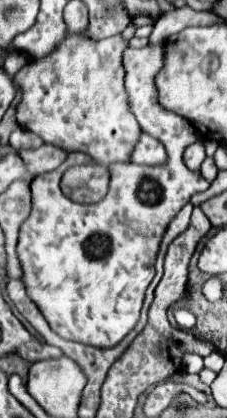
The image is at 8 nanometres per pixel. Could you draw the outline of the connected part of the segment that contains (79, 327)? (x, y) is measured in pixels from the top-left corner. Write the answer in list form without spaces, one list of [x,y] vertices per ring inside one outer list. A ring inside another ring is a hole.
[[[153,45],[143,49],[129,47],[123,53],[125,61],[125,89],[129,93],[131,109],[141,125],[141,129],[153,137],[157,137],[167,149],[167,161],[161,165],[135,165],[135,163],[111,163],[109,165],[109,191],[99,203],[75,203],[67,199],[61,189],[59,181],[61,175],[75,165],[81,165],[81,153],[71,153],[65,165],[59,165],[55,171],[35,177],[33,189],[33,213],[29,221],[21,225],[21,237],[17,243],[17,253],[23,265],[23,281],[27,287],[29,297],[39,307],[43,317],[47,319],[49,327],[69,341],[77,341],[91,347],[115,347],[137,323],[139,311],[142,309],[145,289],[149,287],[151,279],[155,277],[155,257],[161,243],[161,237],[169,225],[169,221],[179,213],[179,209],[189,203],[193,193],[205,191],[209,181],[201,177],[199,171],[191,171],[183,163],[183,151],[187,145],[199,139],[197,129],[189,125],[187,119],[163,109],[157,101],[157,85],[155,77],[165,65],[165,45]]]

